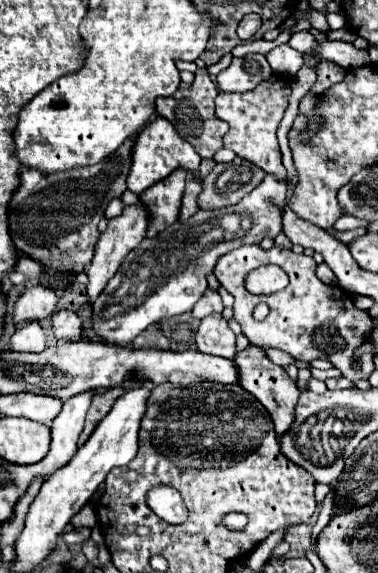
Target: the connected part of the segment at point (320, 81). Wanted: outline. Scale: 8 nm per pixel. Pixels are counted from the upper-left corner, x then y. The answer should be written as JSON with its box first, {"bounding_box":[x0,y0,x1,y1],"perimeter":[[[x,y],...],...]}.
{"bounding_box":[312,62,346,94],"perimeter":[[[322,62],[322,64],[316,68],[316,74],[318,74],[318,78],[316,78],[316,84],[312,86],[312,92],[314,92],[314,94],[322,94],[322,92],[328,90],[332,84],[338,84],[338,82],[344,78],[346,70],[340,68],[338,64],[334,64],[334,62]]]}

